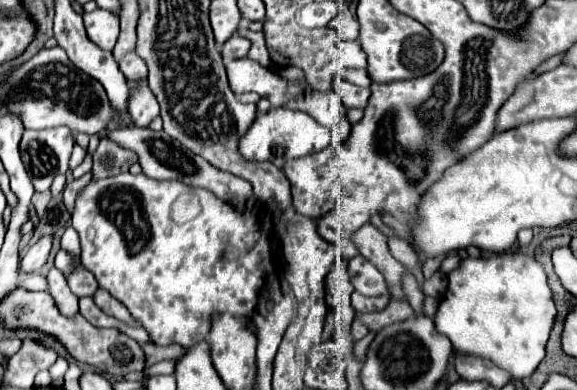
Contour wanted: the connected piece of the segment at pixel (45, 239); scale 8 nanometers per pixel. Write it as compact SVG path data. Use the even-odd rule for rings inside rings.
M42 236L30 250L28 250L28 254L22 258L22 268L24 268L24 272L36 272L36 270L40 270L44 264L46 264L46 260L48 260L48 256L50 256L50 248L52 248L52 238L54 236Z

